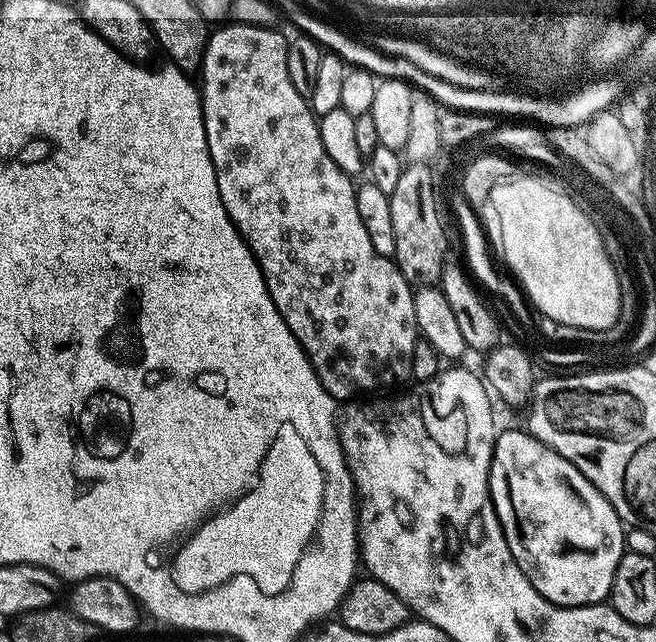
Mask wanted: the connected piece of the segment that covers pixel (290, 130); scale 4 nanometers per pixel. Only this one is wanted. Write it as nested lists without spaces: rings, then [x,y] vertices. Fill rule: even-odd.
[[[228,22],[225,28],[220,28],[209,35],[204,44],[204,53],[200,57],[198,69],[198,87],[200,90],[200,105],[204,108],[204,125],[206,126],[206,142],[210,146],[210,158],[214,162],[214,170],[218,178],[218,194],[222,194],[222,202],[226,212],[236,224],[236,228],[252,247],[256,260],[264,275],[266,286],[270,290],[270,298],[274,298],[274,306],[282,314],[282,318],[296,338],[304,347],[304,353],[310,358],[324,389],[333,394],[340,394],[345,388],[348,392],[372,392],[375,388],[392,388],[395,384],[406,381],[412,375],[412,359],[418,339],[416,315],[414,314],[414,289],[406,282],[395,259],[378,254],[374,250],[370,238],[366,234],[366,226],[362,226],[362,218],[358,215],[356,201],[357,185],[353,177],[347,176],[338,166],[334,166],[330,154],[326,154],[326,146],[322,146],[322,134],[318,117],[312,110],[311,103],[298,94],[294,82],[290,80],[288,69],[288,41],[275,26],[256,24],[241,24]]]

